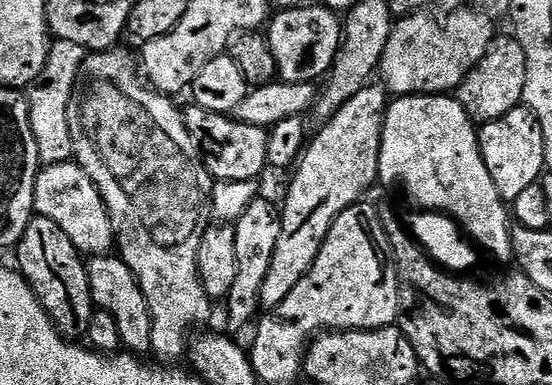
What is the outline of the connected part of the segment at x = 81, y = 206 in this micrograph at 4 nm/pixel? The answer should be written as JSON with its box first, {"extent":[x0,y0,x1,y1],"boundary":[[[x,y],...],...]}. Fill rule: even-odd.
{"extent":[33,161,115,256],"boundary":[[[76,161],[55,163],[38,169],[33,189],[33,208],[40,217],[59,224],[63,236],[71,240],[78,254],[105,256],[114,249],[115,239],[109,214],[105,210],[105,201],[101,199],[101,193],[87,176],[87,172],[83,172]]]}

